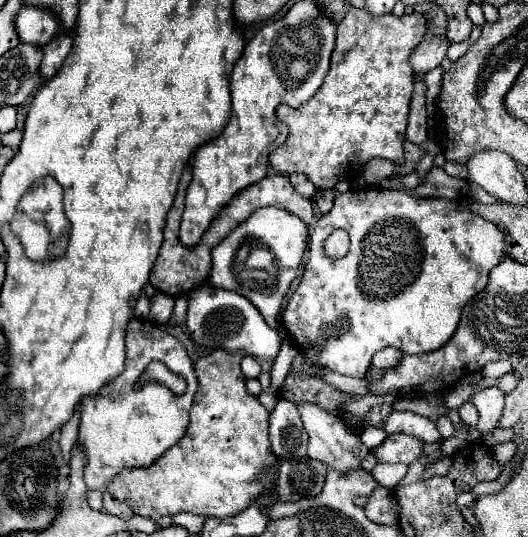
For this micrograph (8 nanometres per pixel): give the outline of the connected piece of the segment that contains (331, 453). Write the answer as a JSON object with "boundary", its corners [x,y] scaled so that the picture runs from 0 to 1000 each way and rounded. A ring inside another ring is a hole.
{"boundary":[[[561,749],[561,760],[564,760],[564,771],[576,786],[576,801],[583,804],[583,849],[587,853],[598,853],[614,864],[629,864],[640,879],[659,879],[667,872],[682,872],[682,860],[689,857],[689,849],[697,845],[697,834],[682,823],[682,816],[667,804],[659,804],[659,797],[652,793],[652,786],[617,767],[610,756],[602,752],[580,752],[580,749]]]}

